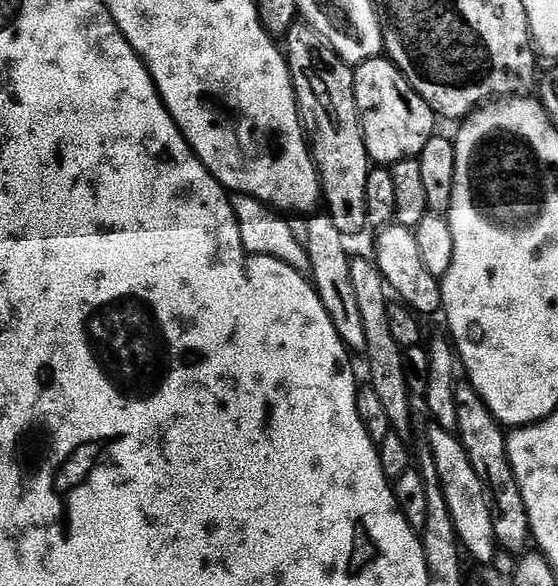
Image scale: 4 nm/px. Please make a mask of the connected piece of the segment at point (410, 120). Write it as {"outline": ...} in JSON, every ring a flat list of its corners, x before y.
{"outline":[[379,56,357,63,354,70,354,95,371,163,390,168,406,158,418,158,424,144,435,137,434,110,426,103,427,95,417,90,413,81,406,78,389,57]]}

